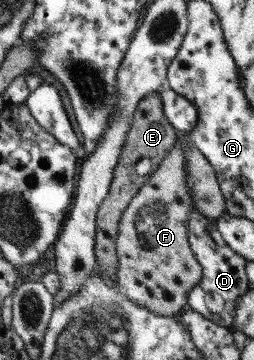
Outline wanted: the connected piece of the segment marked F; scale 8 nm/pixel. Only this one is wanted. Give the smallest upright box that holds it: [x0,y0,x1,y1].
[117,132,226,316]

